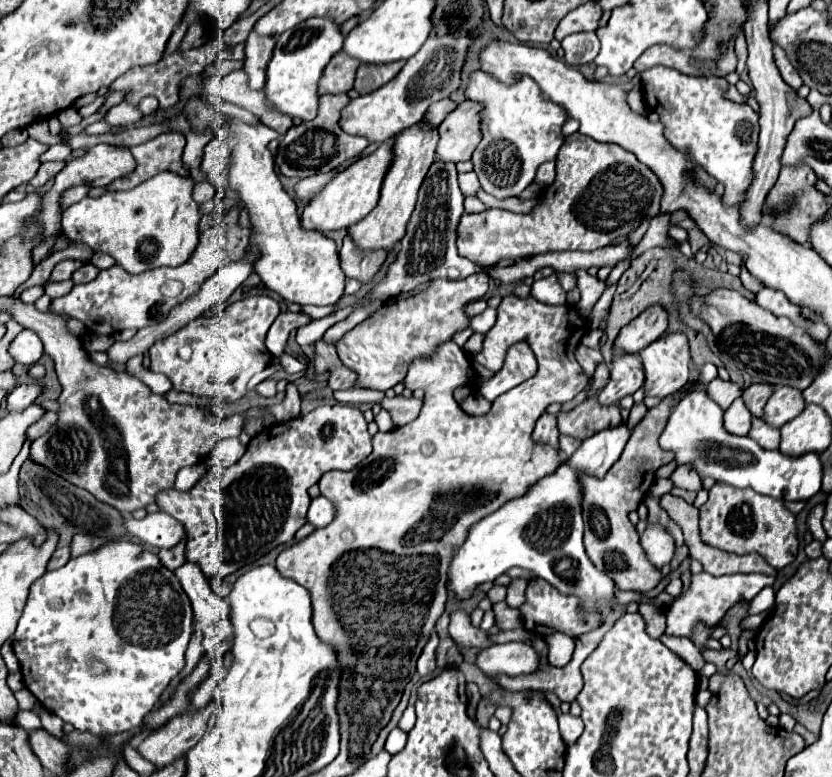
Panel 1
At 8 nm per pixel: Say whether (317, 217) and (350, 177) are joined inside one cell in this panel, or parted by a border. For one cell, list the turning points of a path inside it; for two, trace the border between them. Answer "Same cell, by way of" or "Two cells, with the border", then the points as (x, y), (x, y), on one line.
Same cell, by way of (336, 196)

